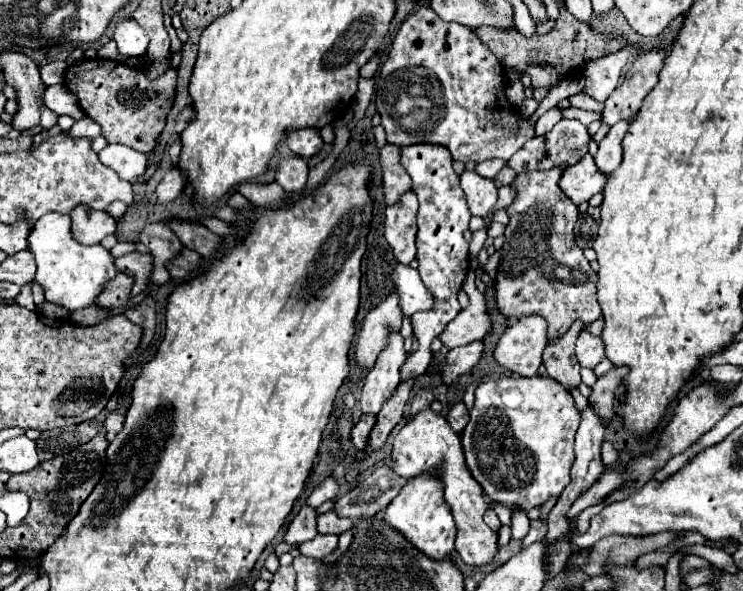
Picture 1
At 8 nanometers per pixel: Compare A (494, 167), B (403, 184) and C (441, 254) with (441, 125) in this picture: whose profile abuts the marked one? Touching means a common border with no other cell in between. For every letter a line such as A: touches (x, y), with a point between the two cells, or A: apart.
A: touches (493, 158)
B: touches (393, 144)
C: touches (430, 143)

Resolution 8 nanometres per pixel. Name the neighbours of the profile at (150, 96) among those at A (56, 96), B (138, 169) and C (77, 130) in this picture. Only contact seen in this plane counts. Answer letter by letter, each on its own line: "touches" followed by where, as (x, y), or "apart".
A: touches (74, 96)
B: touches (130, 147)
C: touches (95, 121)

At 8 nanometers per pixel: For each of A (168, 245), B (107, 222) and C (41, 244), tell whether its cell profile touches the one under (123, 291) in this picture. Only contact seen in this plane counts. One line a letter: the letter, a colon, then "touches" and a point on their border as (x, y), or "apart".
A: apart
B: apart
C: touches (104, 285)

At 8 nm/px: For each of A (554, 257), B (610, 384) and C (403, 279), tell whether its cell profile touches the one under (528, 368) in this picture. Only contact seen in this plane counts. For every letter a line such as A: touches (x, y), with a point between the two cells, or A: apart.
A: touches (542, 318)
B: apart
C: apart

